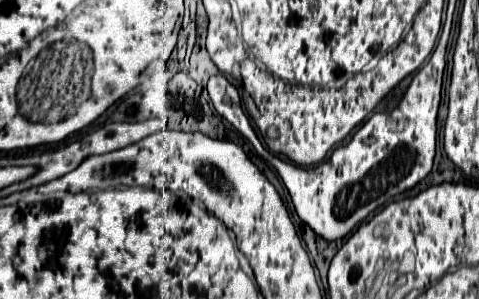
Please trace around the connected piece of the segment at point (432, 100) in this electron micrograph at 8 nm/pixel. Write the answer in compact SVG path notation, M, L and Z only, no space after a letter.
M447 19L441 39L429 57L429 63L417 71L401 103L391 113L375 113L361 125L361 129L351 137L347 145L337 147L325 163L319 163L315 167L299 167L269 153L255 137L249 117L241 107L239 91L221 73L209 79L207 91L217 113L225 117L239 133L243 133L255 145L255 151L277 169L291 195L299 219L325 241L337 241L347 237L347 233L351 233L355 225L363 223L391 197L415 187L431 173L437 147L437 113L441 103L443 71L447 65L445 51L449 43L449 31L451 23Z

